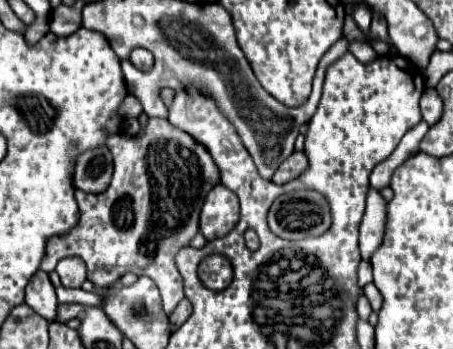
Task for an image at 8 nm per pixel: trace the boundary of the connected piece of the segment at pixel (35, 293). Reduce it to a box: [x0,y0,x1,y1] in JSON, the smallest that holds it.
[26,271,58,322]

